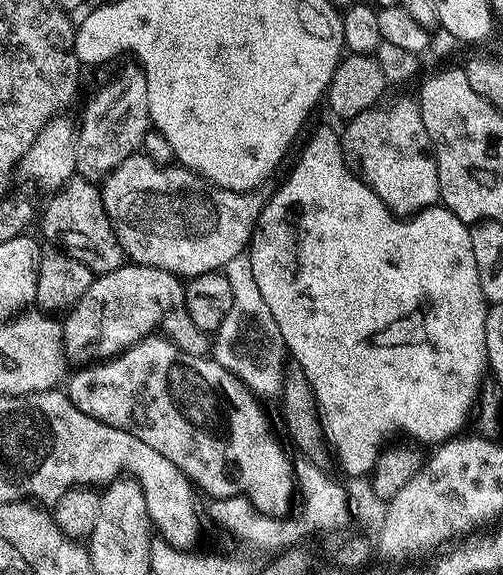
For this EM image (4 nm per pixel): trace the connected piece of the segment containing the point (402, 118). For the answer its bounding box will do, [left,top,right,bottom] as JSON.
[342,97,440,216]

